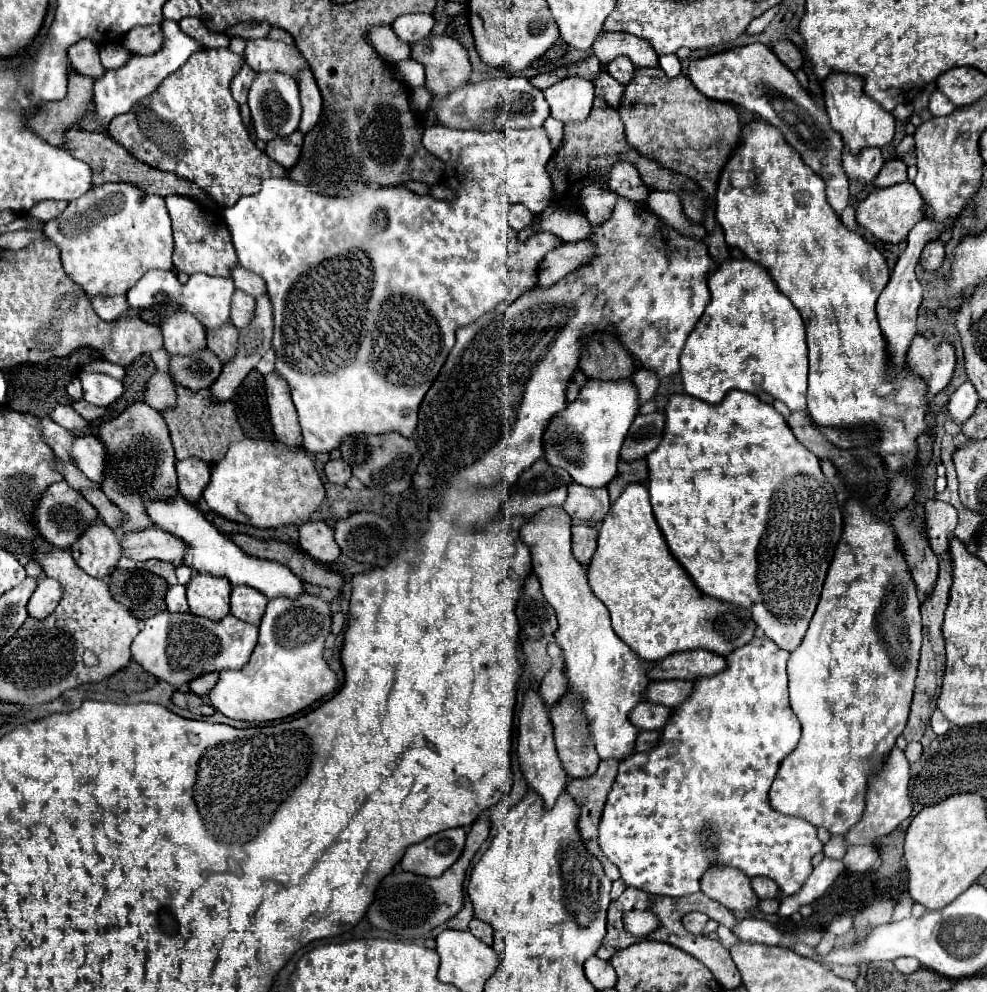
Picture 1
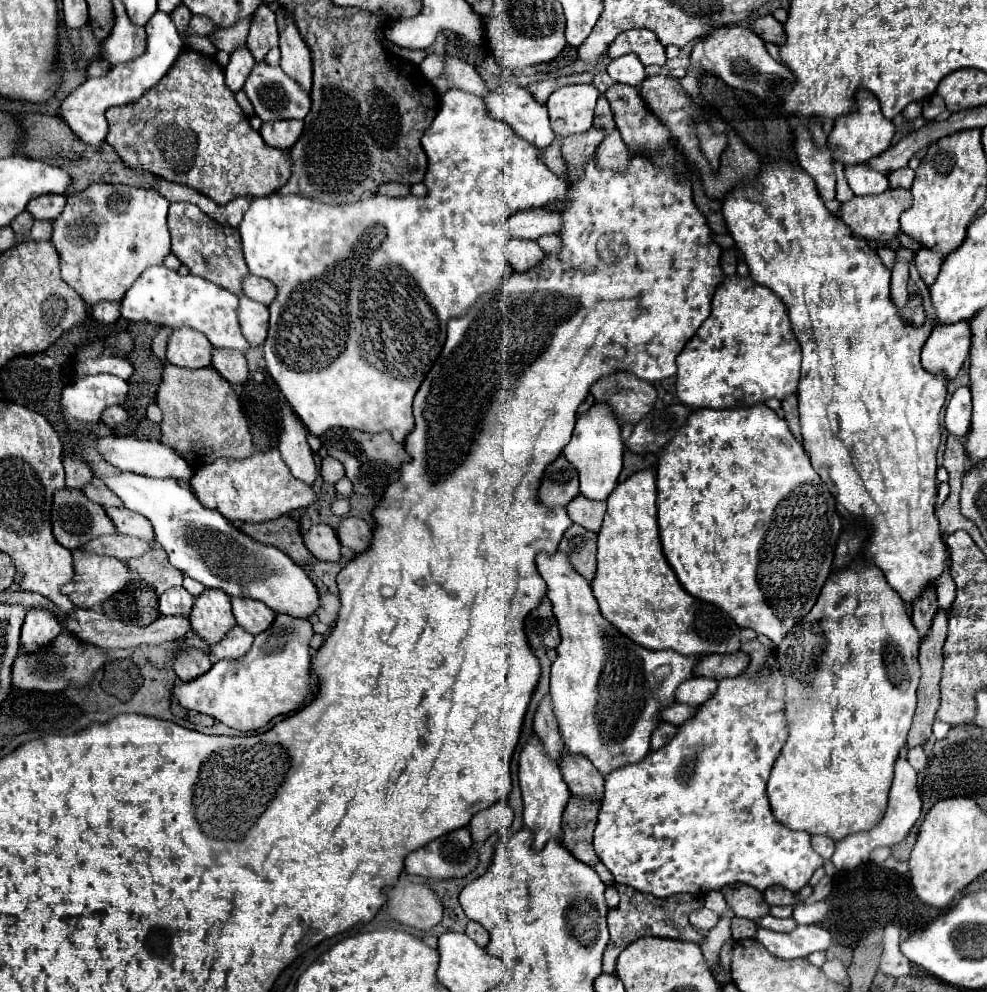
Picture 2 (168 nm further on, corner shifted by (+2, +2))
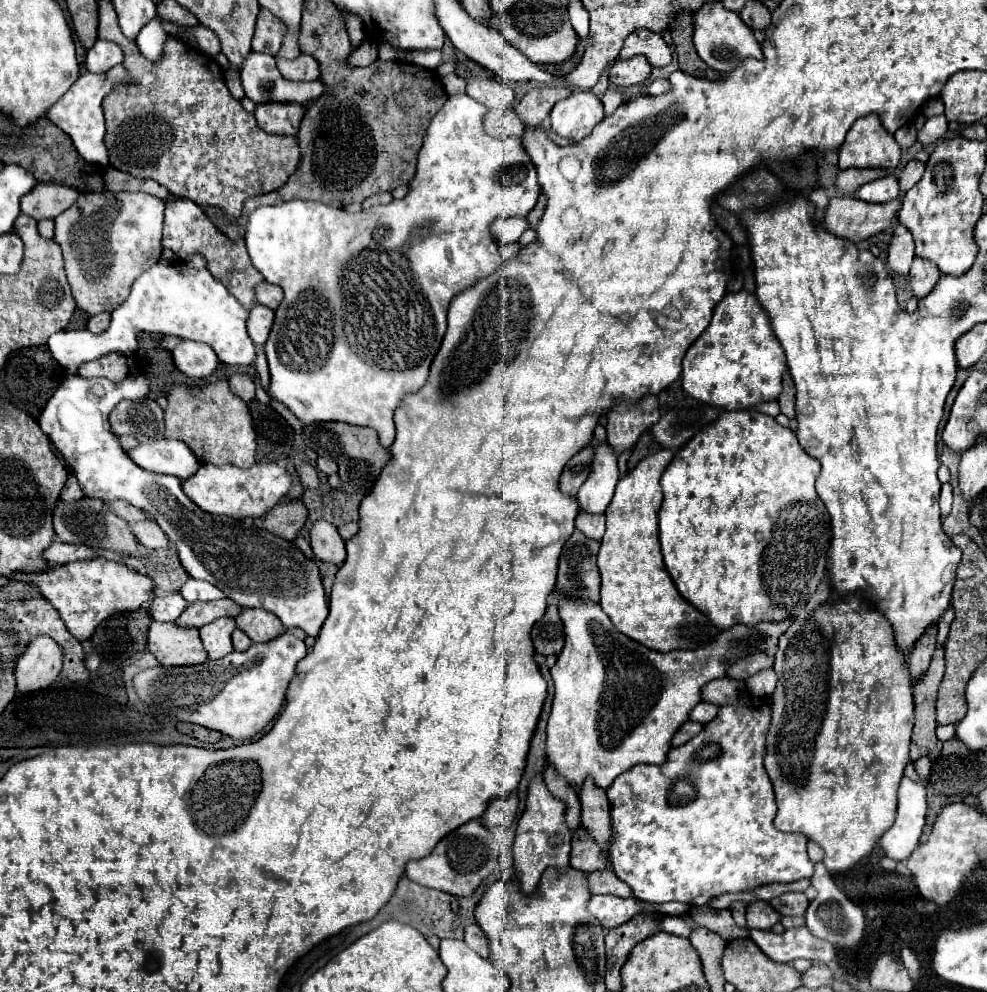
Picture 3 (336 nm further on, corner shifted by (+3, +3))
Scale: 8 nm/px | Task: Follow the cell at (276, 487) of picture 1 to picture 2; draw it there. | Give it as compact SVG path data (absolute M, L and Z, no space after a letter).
M277 448L265 452L253 452L245 460L219 458L213 464L205 464L193 478L191 490L207 508L219 510L231 522L267 522L281 516L289 516L293 510L307 508L317 502L317 494L311 484L297 480L283 462Z

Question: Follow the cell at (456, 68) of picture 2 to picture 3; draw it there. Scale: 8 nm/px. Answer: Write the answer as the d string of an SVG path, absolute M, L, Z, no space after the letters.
M470 79L466 93L488 109L510 109L514 89L496 79Z

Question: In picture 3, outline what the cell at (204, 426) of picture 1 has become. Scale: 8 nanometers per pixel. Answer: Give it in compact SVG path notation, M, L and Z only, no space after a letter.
M216 381L216 383L210 383L206 385L206 389L202 387L188 387L188 385L176 385L172 387L170 395L168 395L168 407L164 409L164 419L166 419L166 439L180 439L184 443L188 443L188 447L194 451L194 455L200 459L200 463L212 463L212 465L236 465L236 467L242 467L242 469L248 469L254 465L256 461L256 433L254 433L254 427L252 427L252 417L250 417L250 411L248 411L248 405L238 399L226 381Z

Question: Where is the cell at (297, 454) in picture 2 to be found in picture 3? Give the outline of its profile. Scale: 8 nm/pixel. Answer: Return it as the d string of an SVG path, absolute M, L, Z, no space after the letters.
M302 465L298 467L298 477L302 481L304 487L312 487L312 489L318 489L320 487L320 479L318 479L318 471L310 465Z

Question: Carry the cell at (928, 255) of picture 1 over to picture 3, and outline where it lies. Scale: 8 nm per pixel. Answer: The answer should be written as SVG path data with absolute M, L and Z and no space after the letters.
M916 257L914 263L912 263L912 269L910 269L910 287L912 287L912 293L914 297L922 299L926 297L936 281L940 279L940 271L936 271L936 267L932 267L932 263Z

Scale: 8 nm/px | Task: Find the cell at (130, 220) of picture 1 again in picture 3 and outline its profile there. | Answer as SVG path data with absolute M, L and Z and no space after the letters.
M84 193L78 203L68 211L60 213L56 221L54 241L62 247L64 265L68 283L72 287L72 295L76 299L76 307L86 311L88 315L96 313L112 313L120 307L130 295L130 287L136 277L148 271L154 263L158 263L162 255L162 219L164 219L164 201L152 197L148 193Z

